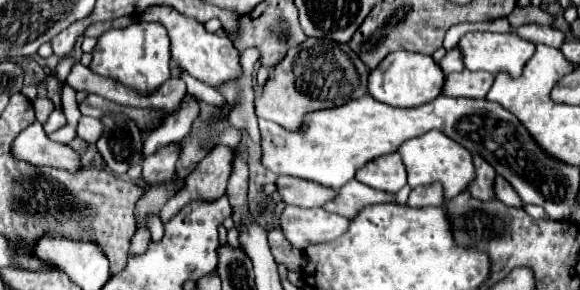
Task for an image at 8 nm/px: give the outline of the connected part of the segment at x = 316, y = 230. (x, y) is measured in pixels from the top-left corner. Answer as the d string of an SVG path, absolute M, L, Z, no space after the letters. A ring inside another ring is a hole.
M288 205L280 215L280 229L292 247L306 249L340 237L348 229L348 219L326 213L322 207L302 209Z

